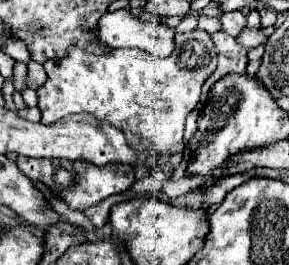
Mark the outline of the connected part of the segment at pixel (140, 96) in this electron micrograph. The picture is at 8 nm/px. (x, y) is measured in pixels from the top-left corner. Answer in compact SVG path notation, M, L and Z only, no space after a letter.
M190 31L176 35L174 51L164 59L152 59L148 53L138 49L112 49L108 53L90 53L80 47L70 47L68 57L46 61L44 69L48 73L46 83L38 89L38 109L42 113L42 123L50 125L68 113L92 113L94 117L112 123L122 129L132 147L146 159L146 165L160 165L162 171L172 171L184 155L184 123L190 111L200 99L200 87L206 77L216 69L216 51L210 35L204 31Z

